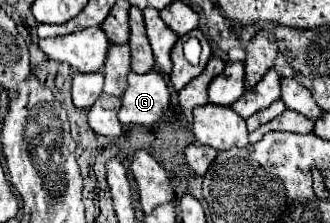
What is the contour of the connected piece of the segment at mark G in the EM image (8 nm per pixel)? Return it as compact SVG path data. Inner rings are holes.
M158 71L144 75L128 73L128 87L122 95L118 119L122 125L154 125L170 105L170 93Z

